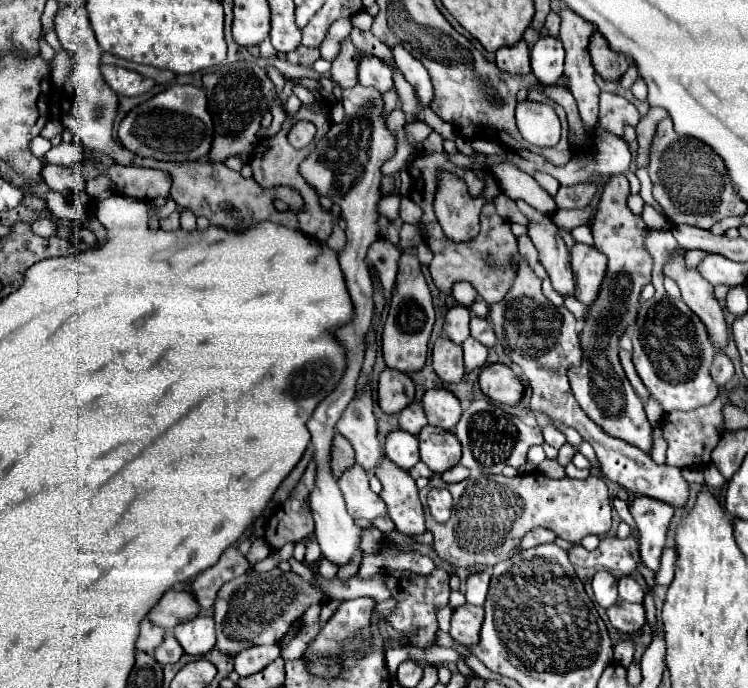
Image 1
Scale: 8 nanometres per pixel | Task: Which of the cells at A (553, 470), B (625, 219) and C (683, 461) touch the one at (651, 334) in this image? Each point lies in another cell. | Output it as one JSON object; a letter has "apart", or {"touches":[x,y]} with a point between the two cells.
{"A":"apart","B":{"touches":[650,254]},"C":{"touches":[696,407]}}

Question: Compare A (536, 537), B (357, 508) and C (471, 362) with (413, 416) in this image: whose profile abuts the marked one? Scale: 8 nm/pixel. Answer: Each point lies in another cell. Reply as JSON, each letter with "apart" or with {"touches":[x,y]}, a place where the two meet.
{"A":"apart","B":"apart","C":"apart"}

